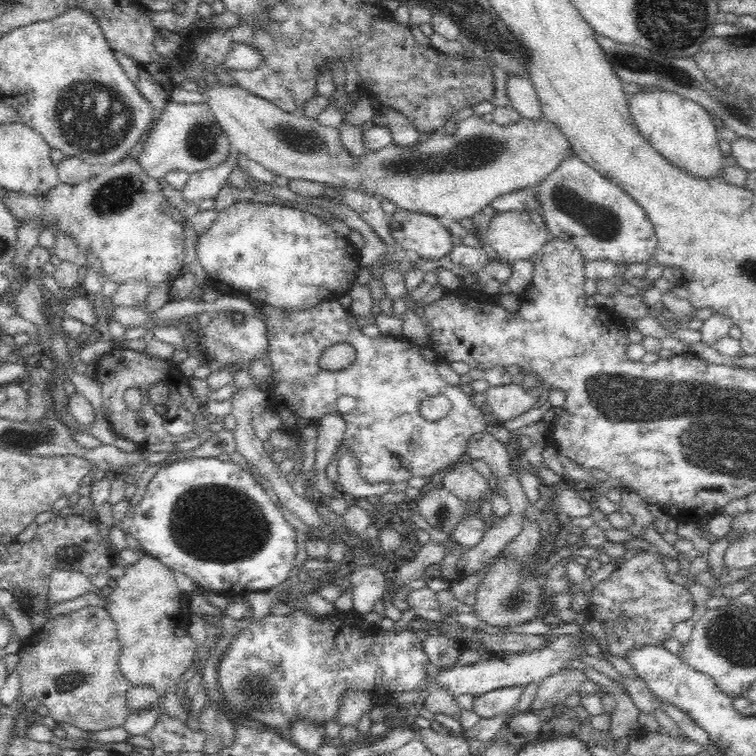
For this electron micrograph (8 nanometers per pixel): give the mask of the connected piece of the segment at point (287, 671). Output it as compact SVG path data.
M292 609L292 612L288 616L276 616L270 613L264 618L256 619L251 618L243 621L240 624L239 632L232 636L232 642L228 646L228 650L224 652L220 664L218 664L218 694L220 705L226 710L229 715L238 719L239 721L245 721L259 727L276 729L284 738L288 738L291 742L290 726L292 722L296 720L308 720L311 724L324 725L327 721L337 719L339 710L340 699L343 694L350 689L360 689L364 693L372 696L372 698L381 698L380 704L385 704L386 700L394 692L410 692L410 690L422 690L424 687L425 678L427 675L429 660L426 654L424 654L423 641L412 628L405 628L404 630L396 630L396 632L390 631L390 627L387 625L386 632L381 632L382 625L379 627L368 626L365 623L363 615L347 614L337 612L334 616L319 616L314 612L303 612L303 610Z

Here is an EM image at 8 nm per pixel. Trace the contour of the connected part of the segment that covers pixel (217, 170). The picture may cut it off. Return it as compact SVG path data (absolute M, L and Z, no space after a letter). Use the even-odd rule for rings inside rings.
M231 146L227 159L220 161L215 167L191 174L186 185L181 190L186 204L193 206L194 202L204 199L213 199L218 191L228 182L228 175L237 166L236 157L239 150Z

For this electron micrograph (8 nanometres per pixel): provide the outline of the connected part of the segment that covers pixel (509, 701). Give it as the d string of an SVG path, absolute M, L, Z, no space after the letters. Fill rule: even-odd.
M514 685L513 687L499 688L485 692L475 697L472 711L480 719L494 718L494 716L499 716L512 710L517 705L521 695L526 692L522 685Z

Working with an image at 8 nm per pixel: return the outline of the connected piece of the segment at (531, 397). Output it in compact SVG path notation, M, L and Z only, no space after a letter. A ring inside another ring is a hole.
M510 383L490 386L485 395L486 404L492 408L491 413L498 420L498 425L502 426L506 421L528 412L530 408L537 407L541 393L536 387L526 389L521 383Z

